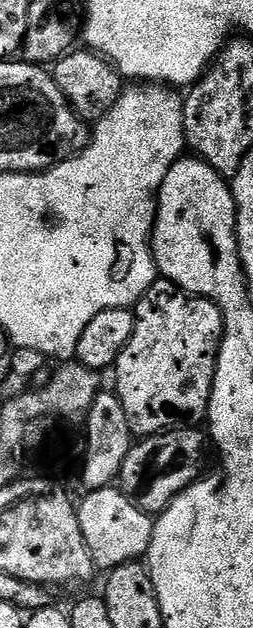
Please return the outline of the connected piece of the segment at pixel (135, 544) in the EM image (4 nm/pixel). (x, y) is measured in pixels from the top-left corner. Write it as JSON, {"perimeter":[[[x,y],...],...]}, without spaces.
{"perimeter":[[[114,486],[95,488],[85,493],[82,504],[77,505],[80,530],[84,534],[84,542],[99,569],[113,570],[122,564],[138,562],[150,549],[150,539],[154,533],[154,520],[151,513],[141,512],[129,497]]]}

